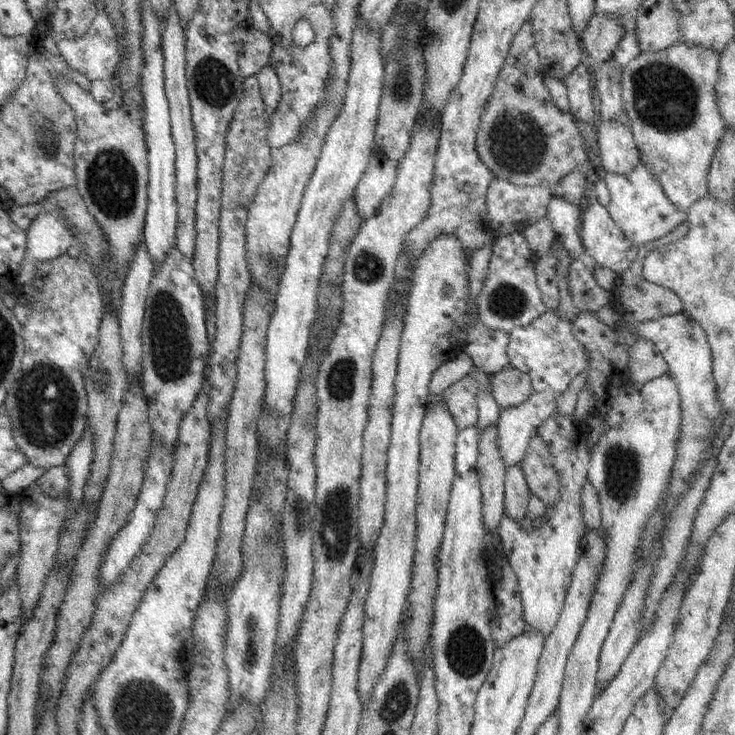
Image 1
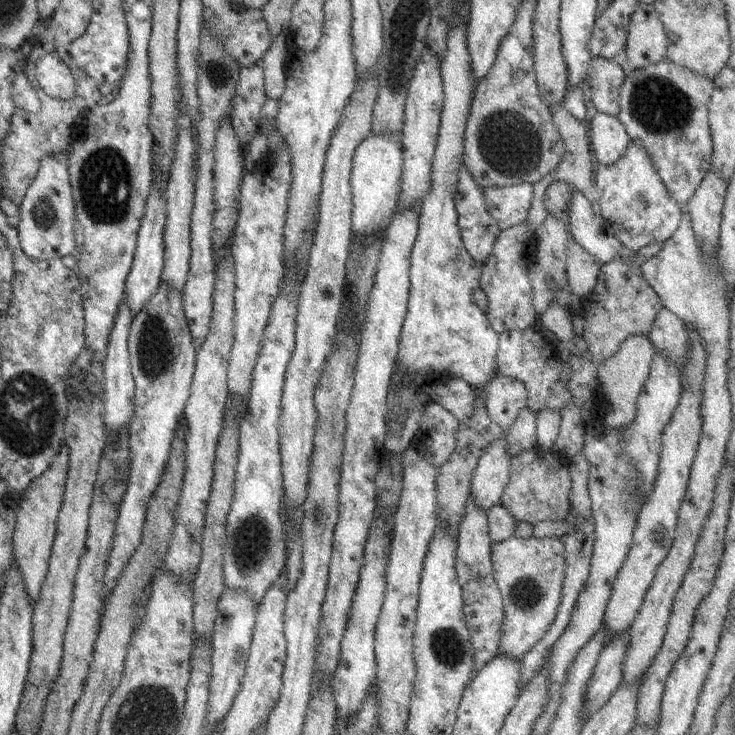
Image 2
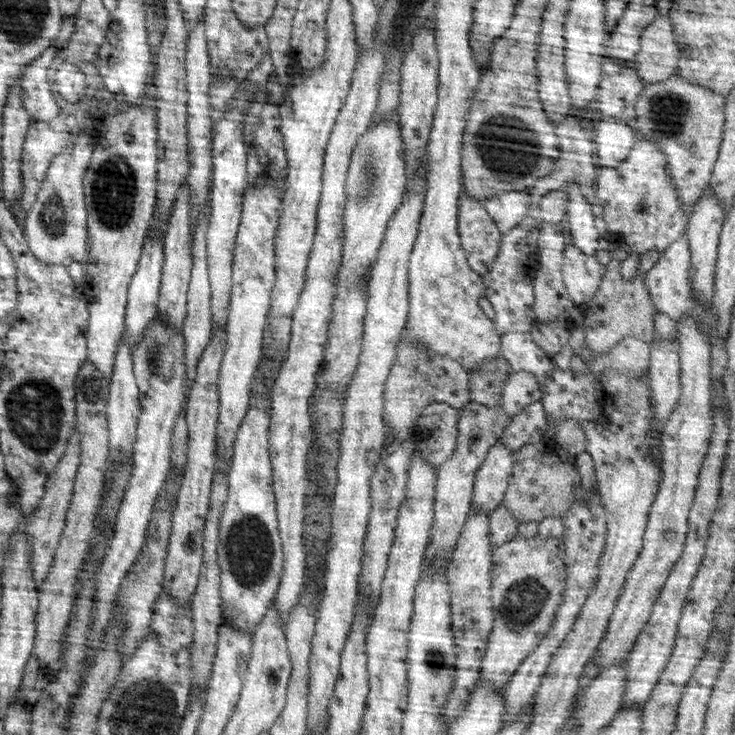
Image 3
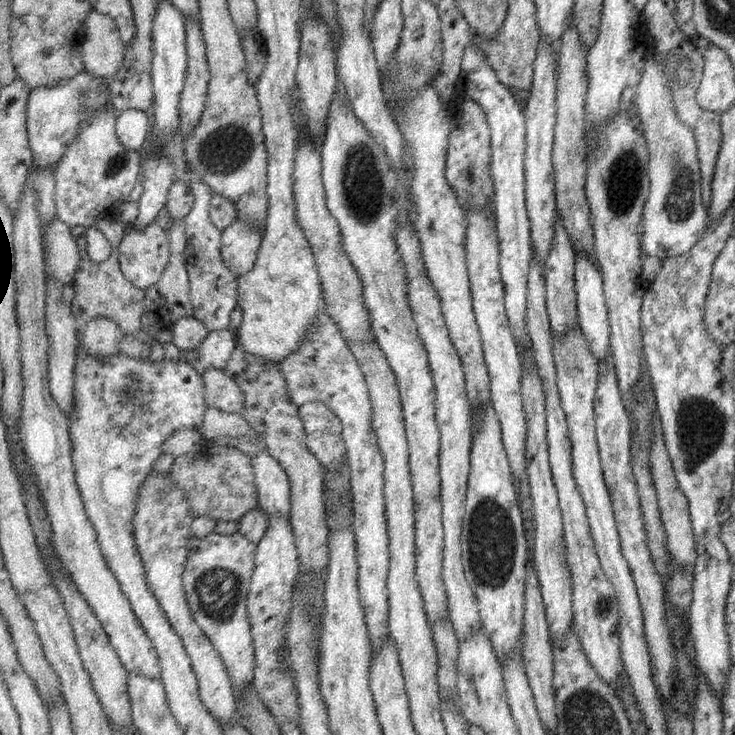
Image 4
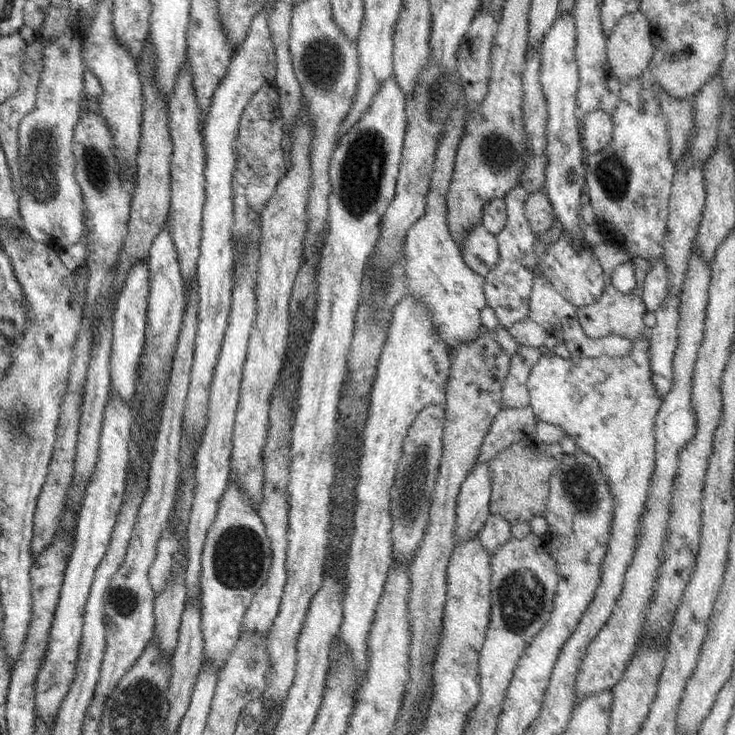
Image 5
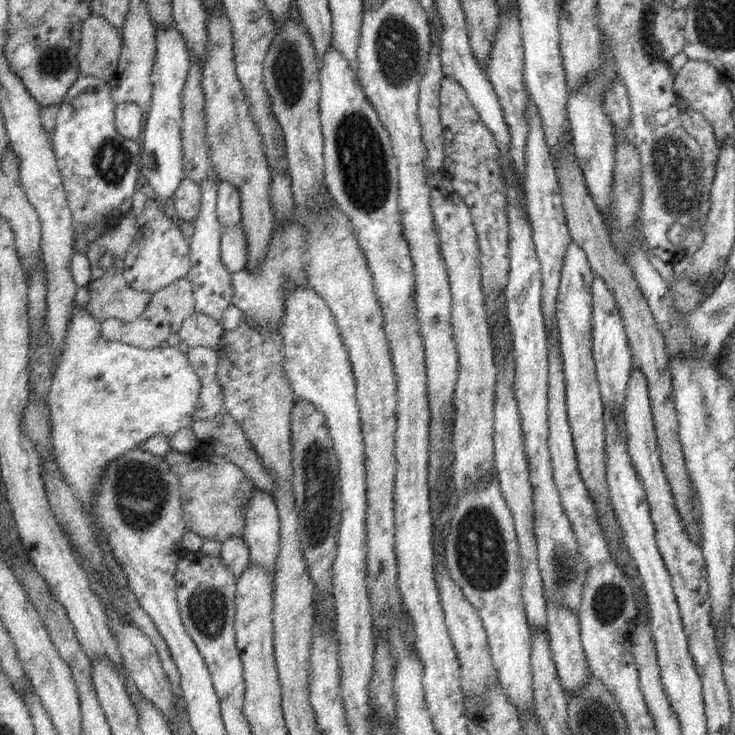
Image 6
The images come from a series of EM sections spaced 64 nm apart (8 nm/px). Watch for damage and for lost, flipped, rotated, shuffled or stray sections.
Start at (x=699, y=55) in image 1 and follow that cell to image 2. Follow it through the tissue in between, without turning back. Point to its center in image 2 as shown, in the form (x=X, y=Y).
(x=663, y=108)

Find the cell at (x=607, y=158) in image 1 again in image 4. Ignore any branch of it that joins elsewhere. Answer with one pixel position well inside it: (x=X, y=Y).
(x=133, y=127)

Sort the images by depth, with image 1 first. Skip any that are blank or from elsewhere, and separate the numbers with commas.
1, 2, 3, 4, 5, 6

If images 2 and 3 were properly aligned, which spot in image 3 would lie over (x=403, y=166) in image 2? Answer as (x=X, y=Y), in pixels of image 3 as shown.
(x=399, y=170)

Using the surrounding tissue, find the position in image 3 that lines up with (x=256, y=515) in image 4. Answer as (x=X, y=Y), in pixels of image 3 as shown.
(x=498, y=521)

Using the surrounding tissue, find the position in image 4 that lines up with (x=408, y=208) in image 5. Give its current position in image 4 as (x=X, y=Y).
(x=310, y=219)

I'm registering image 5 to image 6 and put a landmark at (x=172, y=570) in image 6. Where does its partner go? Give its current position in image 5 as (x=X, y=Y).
(x=556, y=562)

